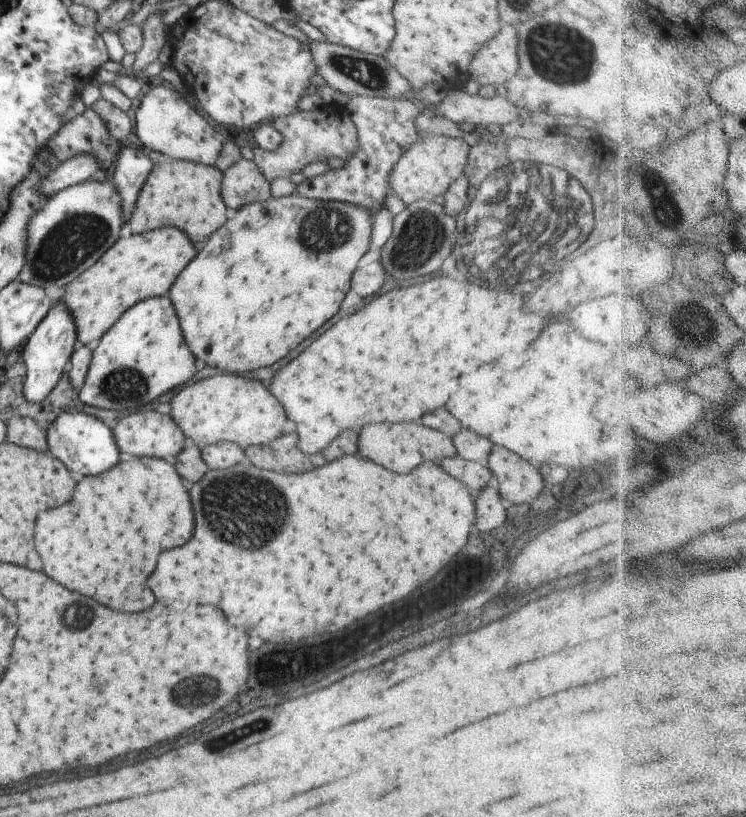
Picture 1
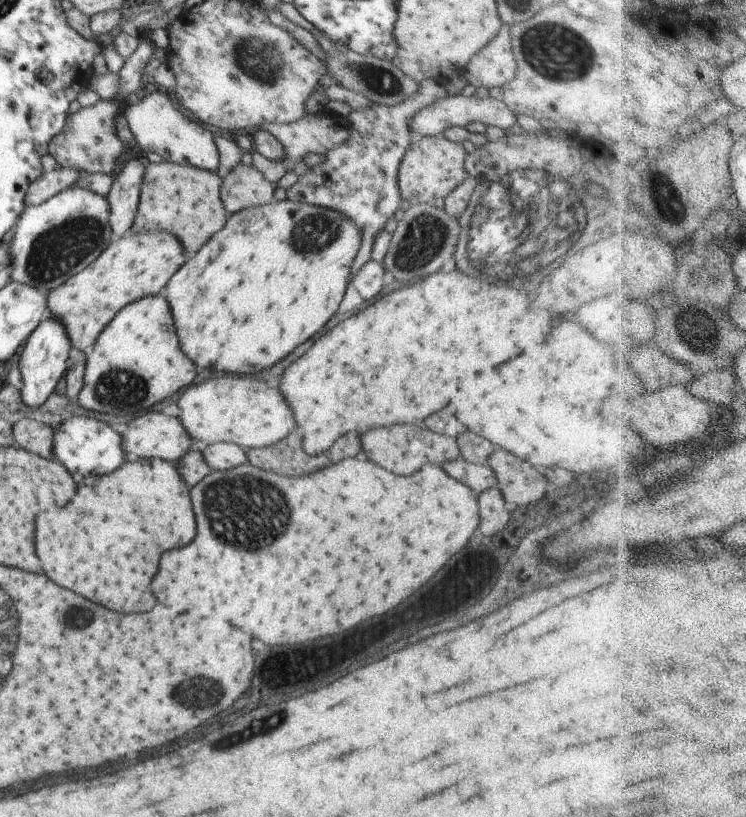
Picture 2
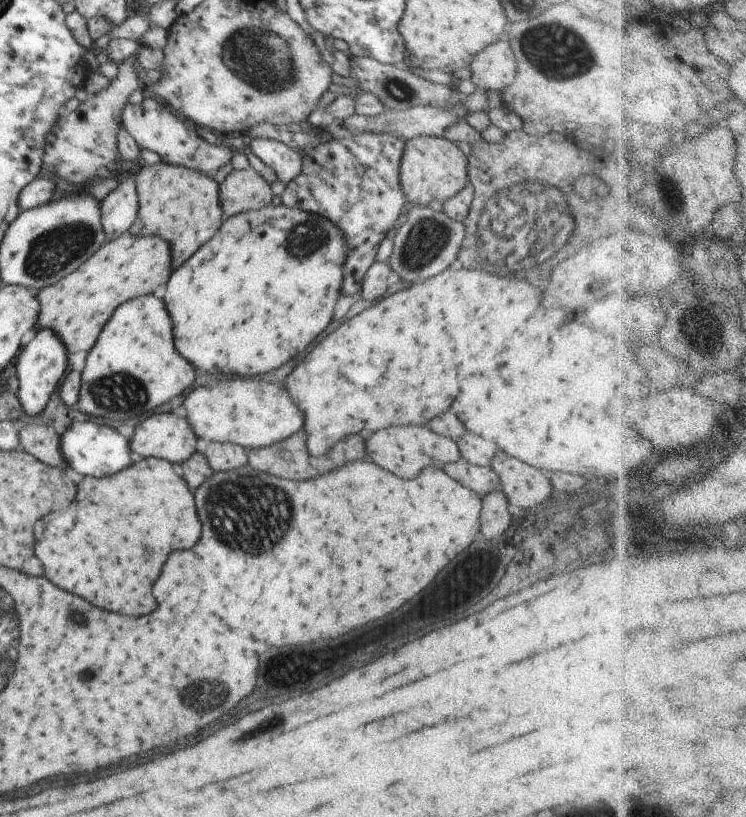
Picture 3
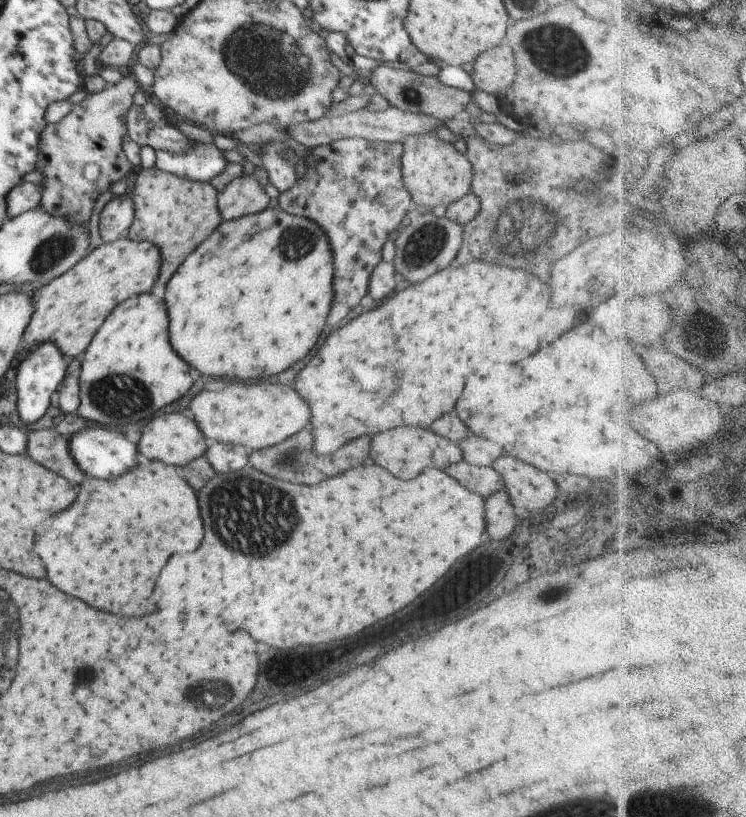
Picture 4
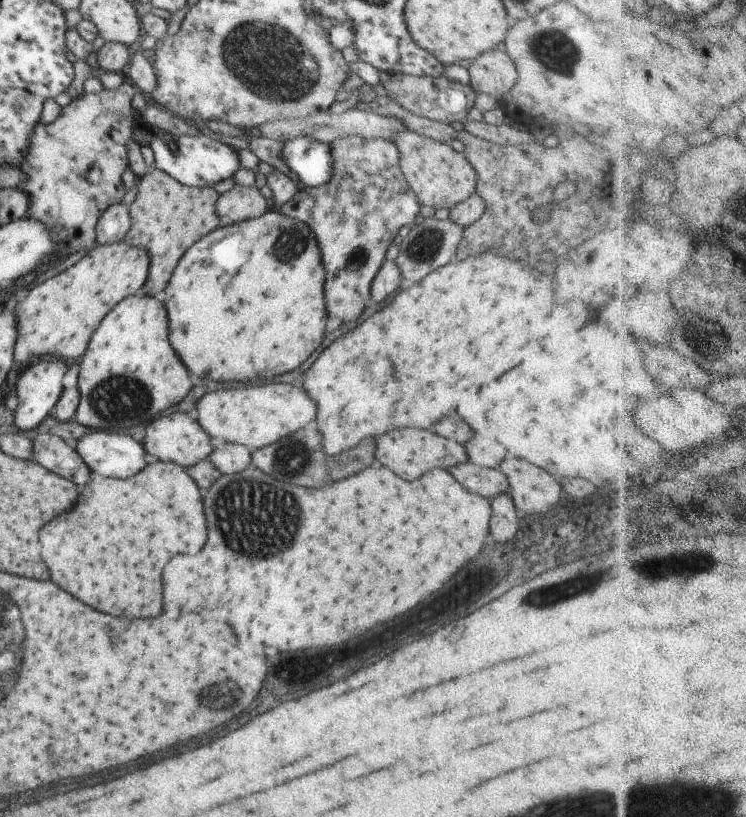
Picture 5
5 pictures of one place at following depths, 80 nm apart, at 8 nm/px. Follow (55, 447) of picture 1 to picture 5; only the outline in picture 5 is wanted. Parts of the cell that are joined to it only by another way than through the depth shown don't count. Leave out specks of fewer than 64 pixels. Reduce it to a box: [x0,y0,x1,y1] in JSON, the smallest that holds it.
[75,430,146,478]

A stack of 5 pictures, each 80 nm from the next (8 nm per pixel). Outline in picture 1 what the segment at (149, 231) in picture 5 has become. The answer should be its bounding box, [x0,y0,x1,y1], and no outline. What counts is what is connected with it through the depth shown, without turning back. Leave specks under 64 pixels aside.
[129,159,228,246]

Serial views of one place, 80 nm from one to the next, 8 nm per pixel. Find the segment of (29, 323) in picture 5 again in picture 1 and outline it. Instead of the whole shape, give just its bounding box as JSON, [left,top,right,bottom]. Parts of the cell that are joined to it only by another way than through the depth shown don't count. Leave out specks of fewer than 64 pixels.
[58,228,196,346]

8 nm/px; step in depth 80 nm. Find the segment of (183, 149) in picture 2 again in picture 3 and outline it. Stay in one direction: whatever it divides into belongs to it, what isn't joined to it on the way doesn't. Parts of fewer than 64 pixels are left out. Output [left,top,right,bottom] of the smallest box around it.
[122,98,233,177]

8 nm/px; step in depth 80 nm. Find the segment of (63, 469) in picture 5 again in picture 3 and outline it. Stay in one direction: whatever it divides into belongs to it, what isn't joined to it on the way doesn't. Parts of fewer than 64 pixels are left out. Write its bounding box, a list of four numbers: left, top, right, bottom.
[19,420,68,468]

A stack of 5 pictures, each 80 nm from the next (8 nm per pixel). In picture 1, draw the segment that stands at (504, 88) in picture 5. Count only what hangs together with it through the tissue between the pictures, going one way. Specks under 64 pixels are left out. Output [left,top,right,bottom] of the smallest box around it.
[469,26,519,86]

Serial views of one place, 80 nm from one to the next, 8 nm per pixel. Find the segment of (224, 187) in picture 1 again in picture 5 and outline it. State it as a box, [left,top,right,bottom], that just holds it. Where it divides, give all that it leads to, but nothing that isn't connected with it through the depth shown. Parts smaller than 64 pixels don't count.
[216,184,267,226]

